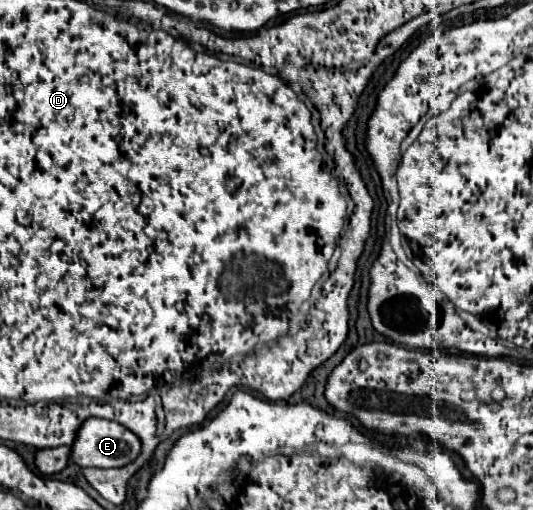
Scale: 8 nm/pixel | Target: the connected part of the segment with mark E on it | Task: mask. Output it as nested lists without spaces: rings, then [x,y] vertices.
[[[89,418],[83,422],[71,450],[71,460],[81,468],[123,468],[141,454],[141,440],[123,424],[103,418]]]

